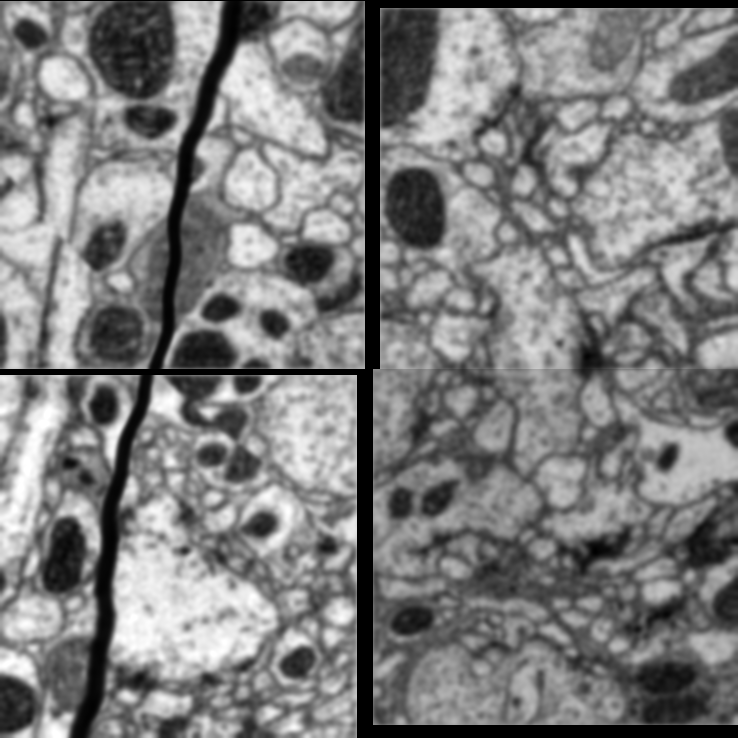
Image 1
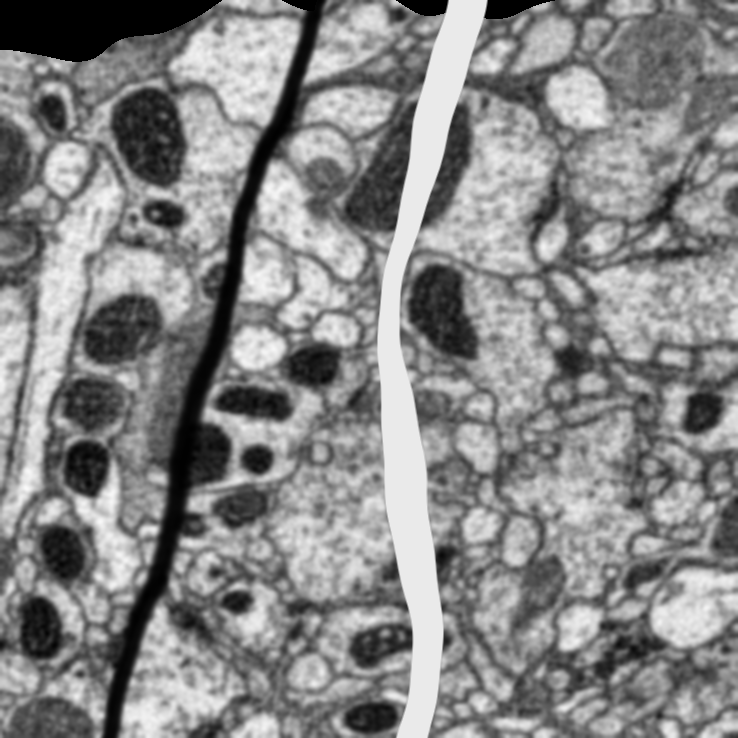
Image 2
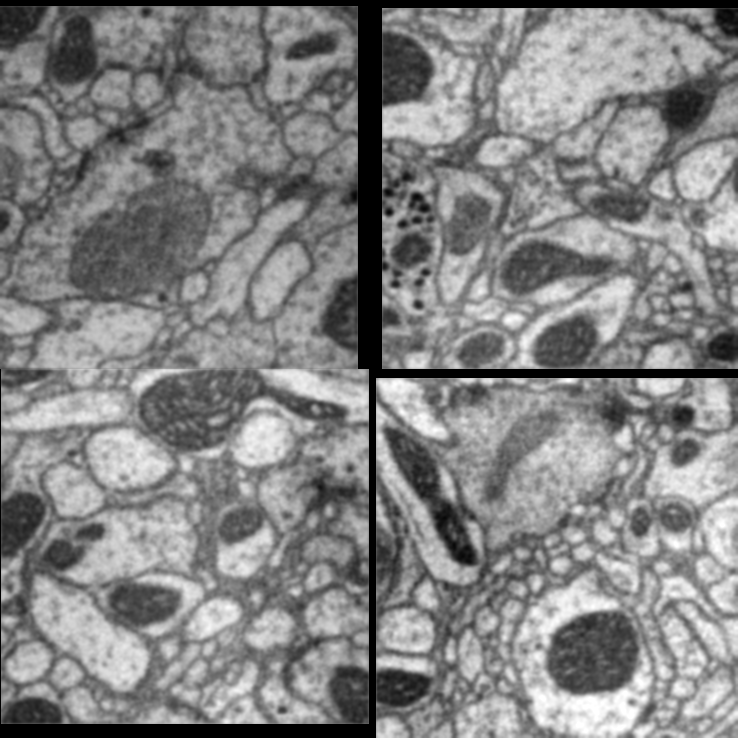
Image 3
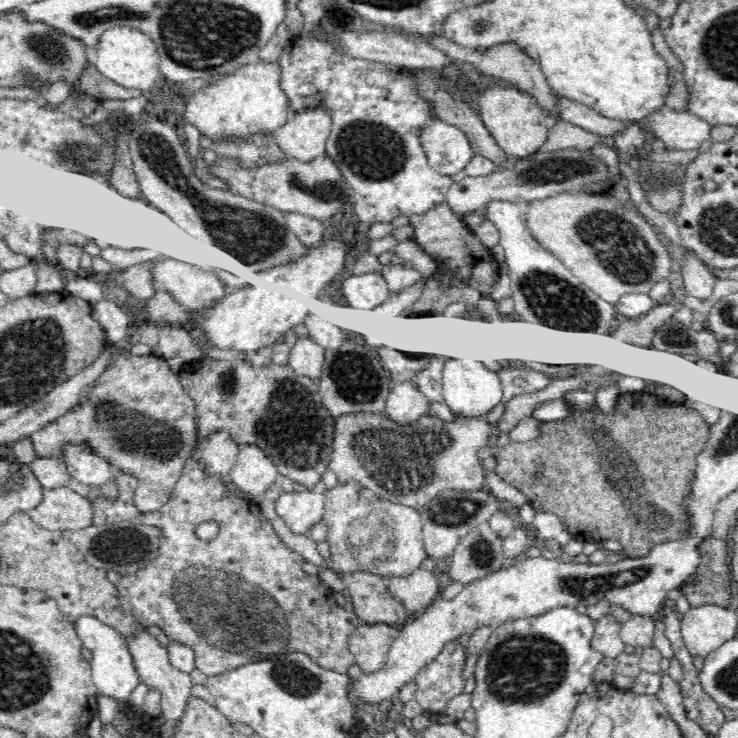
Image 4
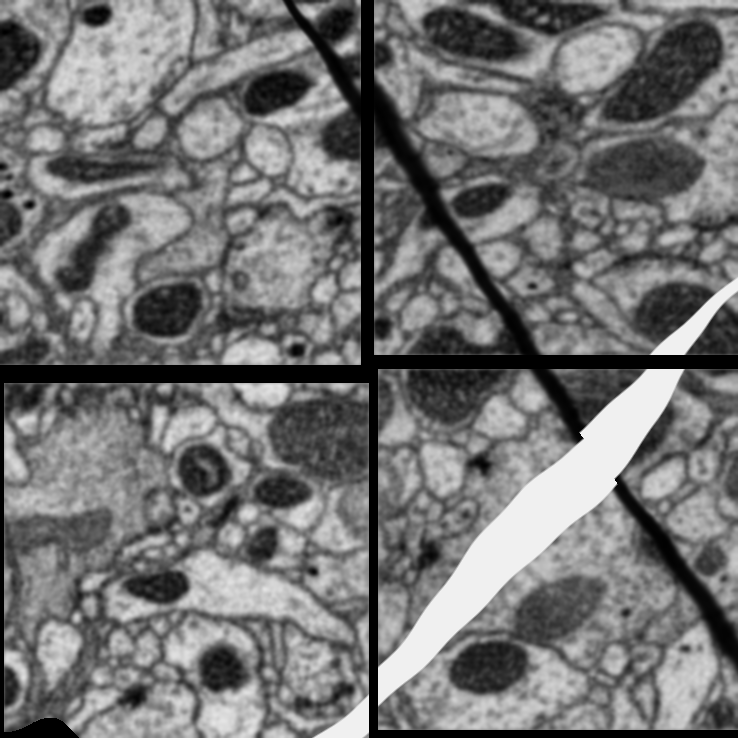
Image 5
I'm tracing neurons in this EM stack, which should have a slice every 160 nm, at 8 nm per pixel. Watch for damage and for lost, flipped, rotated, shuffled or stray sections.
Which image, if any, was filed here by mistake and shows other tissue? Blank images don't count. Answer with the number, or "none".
none

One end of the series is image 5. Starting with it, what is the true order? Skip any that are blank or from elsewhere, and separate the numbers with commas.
5, 4, 3, 2, 1

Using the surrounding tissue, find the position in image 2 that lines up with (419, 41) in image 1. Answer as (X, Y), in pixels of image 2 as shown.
(454, 139)

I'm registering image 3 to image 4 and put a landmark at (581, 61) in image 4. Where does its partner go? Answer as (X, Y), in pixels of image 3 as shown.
(565, 87)

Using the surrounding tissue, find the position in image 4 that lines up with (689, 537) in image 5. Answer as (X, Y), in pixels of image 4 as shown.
(66, 534)

